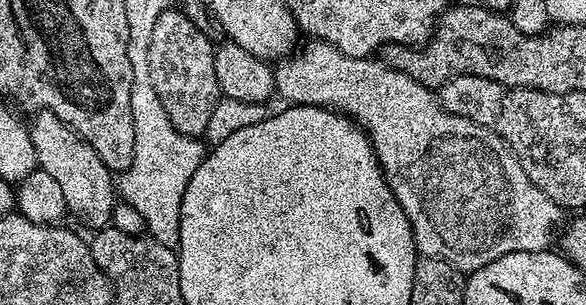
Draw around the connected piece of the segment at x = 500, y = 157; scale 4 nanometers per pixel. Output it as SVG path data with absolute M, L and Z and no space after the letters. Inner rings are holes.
M311 39L309 43L310 45L306 49L303 47L301 50L295 51L274 68L275 93L279 97L282 95L286 99L285 103L290 106L303 104L304 106L329 108L341 112L342 115L349 116L359 128L365 131L370 138L370 145L374 148L378 164L382 167L384 178L388 182L396 202L400 202L400 206L412 226L415 249L422 256L431 256L437 260L443 260L458 269L459 272L469 274L488 266L488 262L496 262L496 258L504 258L504 254L545 252L553 245L550 243L554 240L554 231L557 230L558 223L564 216L564 210L559 204L552 202L552 198L548 198L548 194L544 194L544 190L540 190L540 186L536 186L536 182L532 182L532 178L528 178L528 174L524 174L524 166L520 166L520 162L514 157L510 147L492 130L488 130L468 118L452 114L438 101L437 95L425 84L408 78L408 74L400 74L400 70L389 68L388 65L382 63L381 59L345 56L340 50L336 50L336 46L325 44L322 40Z

